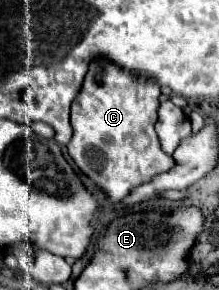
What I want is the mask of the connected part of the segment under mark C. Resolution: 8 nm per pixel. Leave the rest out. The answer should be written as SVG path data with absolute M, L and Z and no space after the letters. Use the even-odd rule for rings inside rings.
M96 57L88 63L82 89L72 103L74 135L68 143L68 153L104 189L110 201L124 199L138 185L148 183L154 175L166 173L176 165L174 157L162 151L152 127L160 105L158 97L160 85L152 79L130 75L130 71L106 57Z

